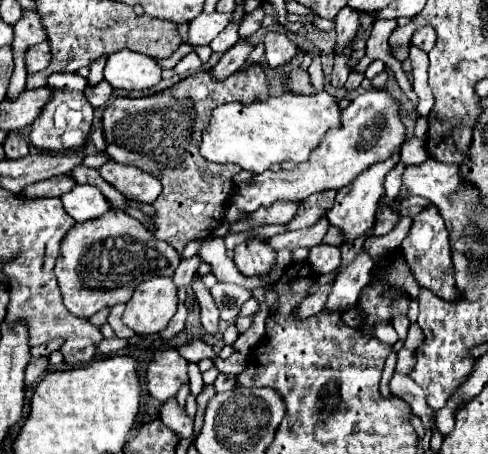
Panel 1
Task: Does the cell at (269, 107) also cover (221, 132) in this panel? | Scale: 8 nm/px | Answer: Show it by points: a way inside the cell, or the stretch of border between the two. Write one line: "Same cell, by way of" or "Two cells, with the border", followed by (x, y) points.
Same cell, by way of (243, 120)

